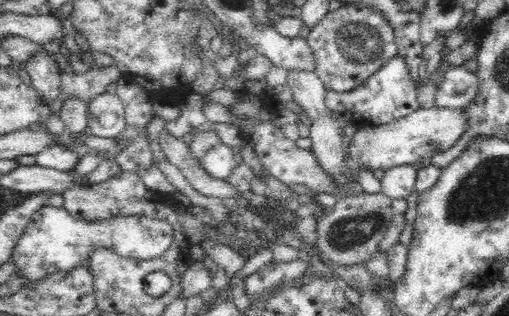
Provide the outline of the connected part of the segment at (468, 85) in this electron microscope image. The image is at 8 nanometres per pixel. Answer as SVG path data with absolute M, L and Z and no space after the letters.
M464 65L448 66L436 89L435 107L458 109L471 107L479 90L478 78Z

